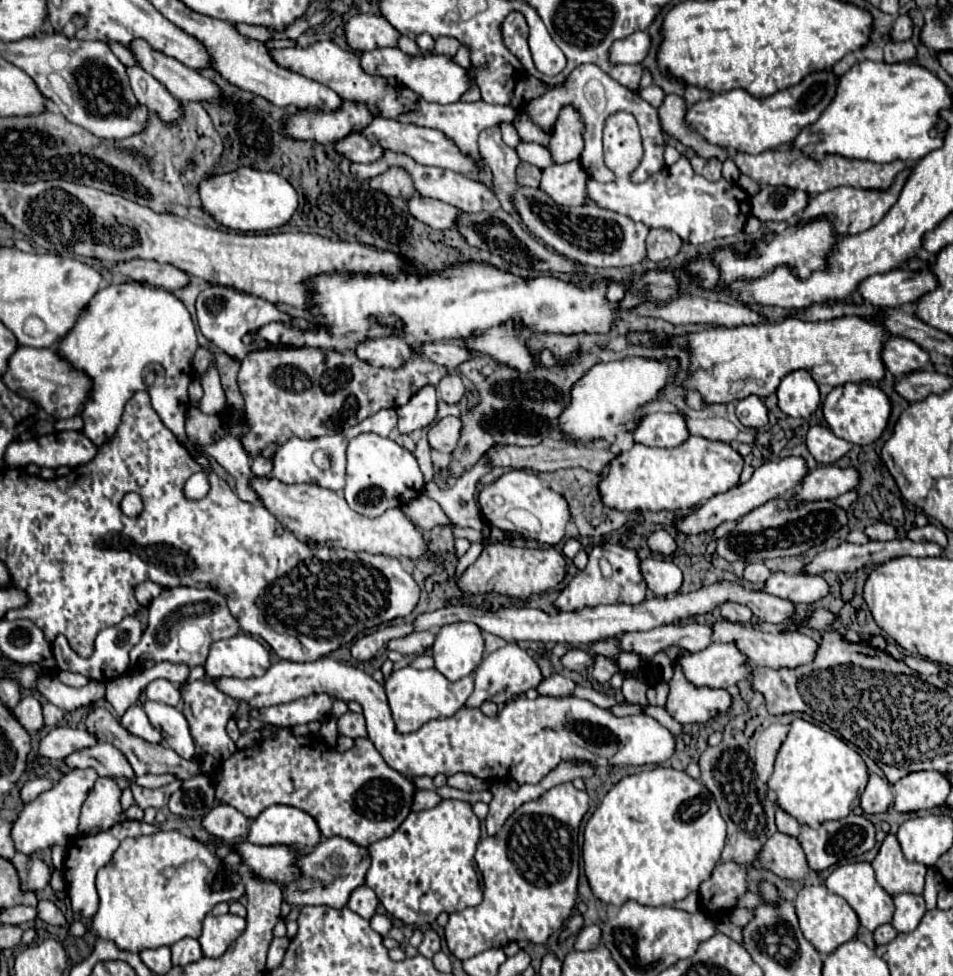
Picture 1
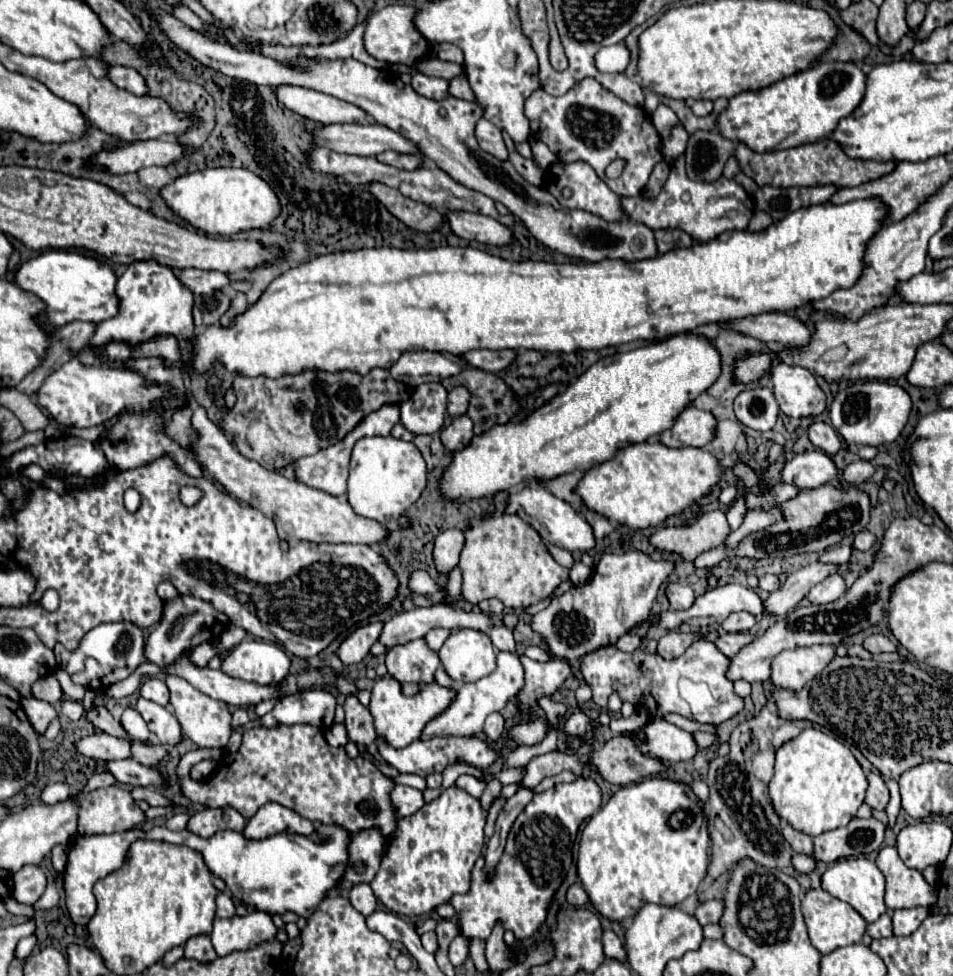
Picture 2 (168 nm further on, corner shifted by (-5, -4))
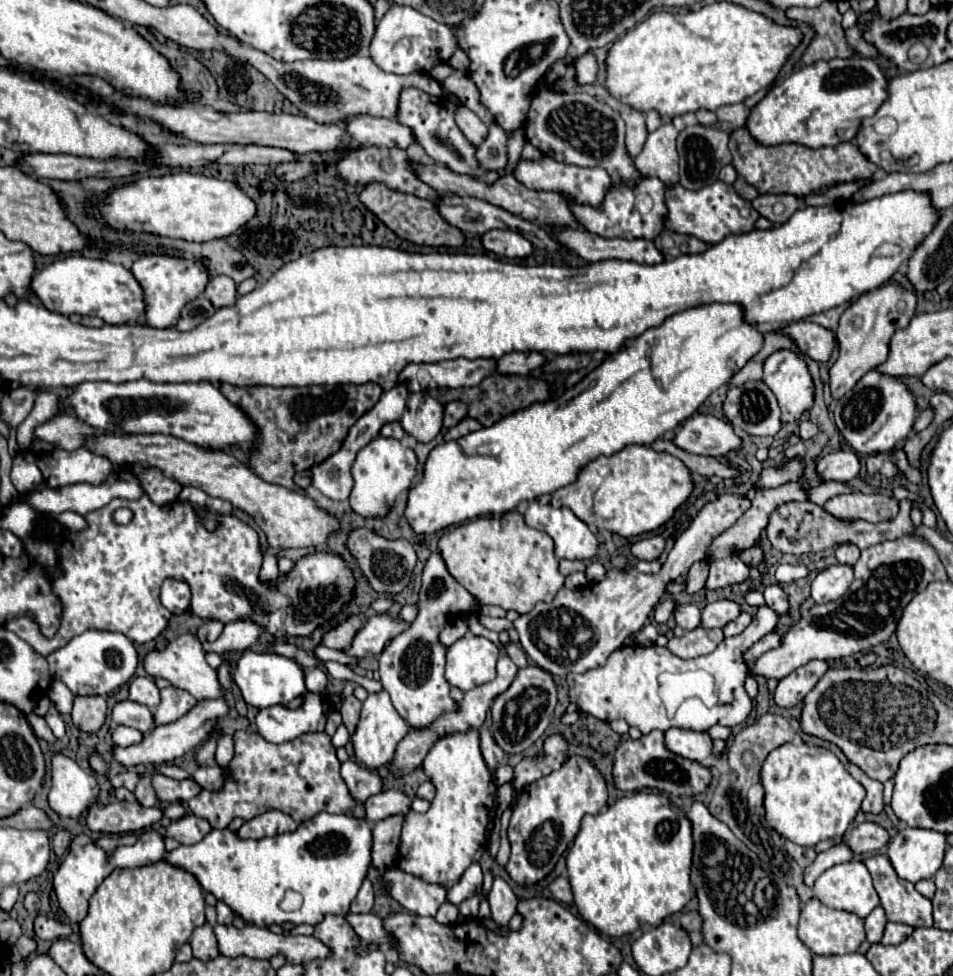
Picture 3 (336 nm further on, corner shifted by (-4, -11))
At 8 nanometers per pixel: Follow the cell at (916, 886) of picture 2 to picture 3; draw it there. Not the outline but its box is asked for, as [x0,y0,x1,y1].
[862,854,932,926]

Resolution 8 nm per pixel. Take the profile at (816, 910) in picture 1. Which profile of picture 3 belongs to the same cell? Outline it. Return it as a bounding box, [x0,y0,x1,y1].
[798,898,866,954]

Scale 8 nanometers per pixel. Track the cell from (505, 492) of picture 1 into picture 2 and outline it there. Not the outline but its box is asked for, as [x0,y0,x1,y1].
[505,485,595,553]

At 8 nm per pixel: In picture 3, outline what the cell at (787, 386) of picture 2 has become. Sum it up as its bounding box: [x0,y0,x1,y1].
[762,350,814,422]

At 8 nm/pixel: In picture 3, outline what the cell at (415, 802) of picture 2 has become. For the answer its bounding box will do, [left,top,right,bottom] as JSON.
[364,790,410,822]

